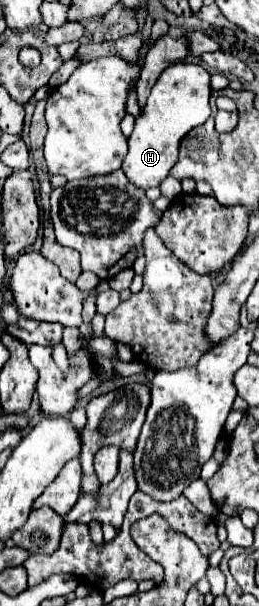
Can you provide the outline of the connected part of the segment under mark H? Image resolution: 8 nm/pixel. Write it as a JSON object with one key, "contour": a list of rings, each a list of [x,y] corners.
{"contour":[[[175,62],[161,72],[141,110],[143,116],[135,118],[135,128],[127,138],[129,152],[123,160],[121,170],[135,186],[147,190],[151,186],[159,186],[169,176],[179,156],[181,138],[195,126],[201,126],[211,114],[209,94],[211,74],[199,64]]]}

